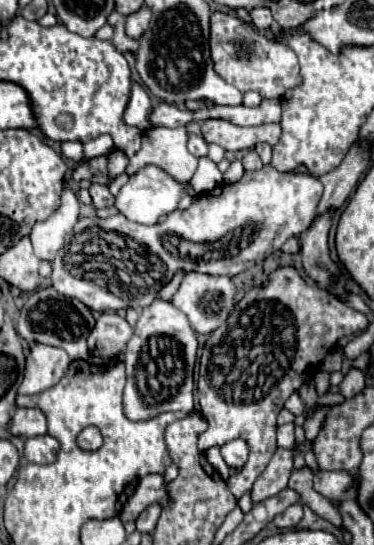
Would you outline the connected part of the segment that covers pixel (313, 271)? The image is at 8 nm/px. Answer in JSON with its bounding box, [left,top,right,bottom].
[297,209,347,299]

